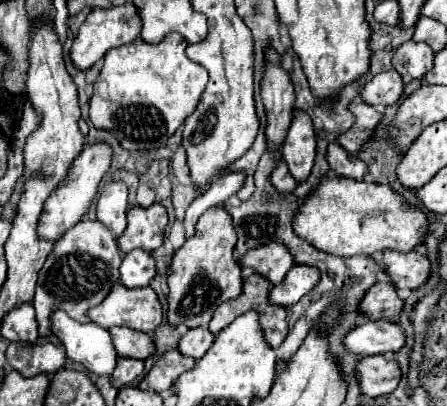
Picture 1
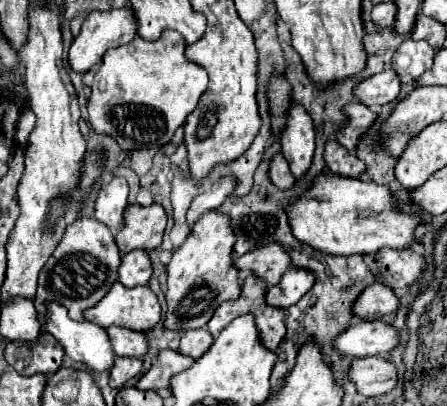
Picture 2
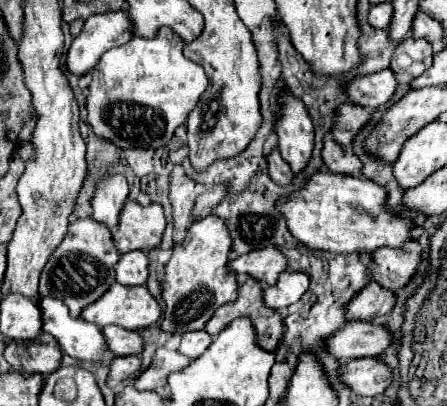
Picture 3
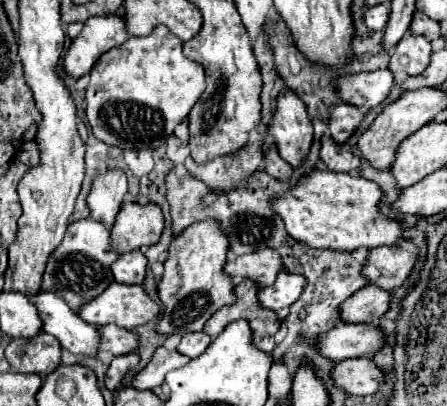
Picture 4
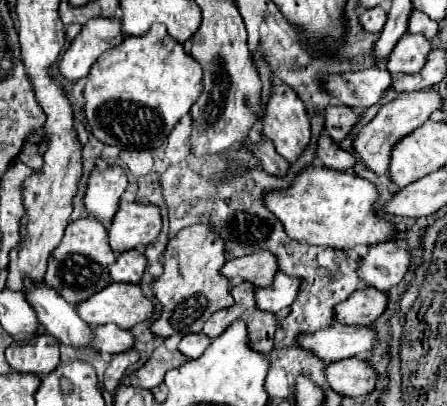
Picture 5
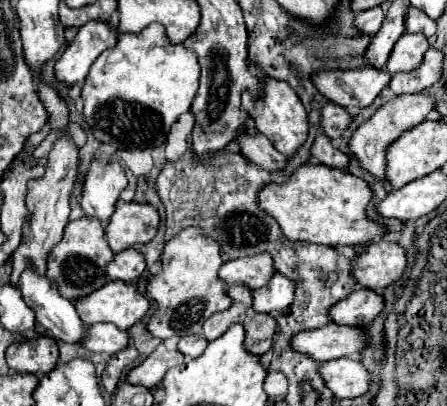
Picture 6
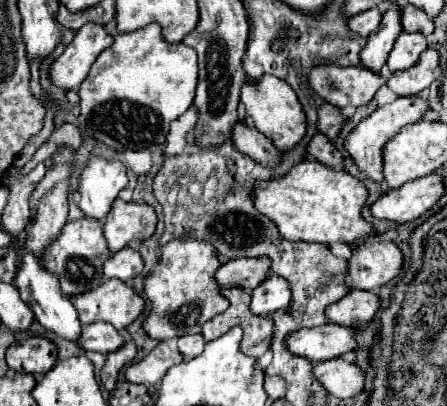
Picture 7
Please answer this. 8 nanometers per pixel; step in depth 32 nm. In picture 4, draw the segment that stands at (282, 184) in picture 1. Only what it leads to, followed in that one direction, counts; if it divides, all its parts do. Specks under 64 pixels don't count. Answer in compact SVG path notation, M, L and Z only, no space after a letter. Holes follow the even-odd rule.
M274 146L270 148L270 152L264 154L264 162L266 162L266 172L268 172L272 178L284 180L284 182L290 180L290 176L292 176L292 166L280 158L280 154L276 152Z

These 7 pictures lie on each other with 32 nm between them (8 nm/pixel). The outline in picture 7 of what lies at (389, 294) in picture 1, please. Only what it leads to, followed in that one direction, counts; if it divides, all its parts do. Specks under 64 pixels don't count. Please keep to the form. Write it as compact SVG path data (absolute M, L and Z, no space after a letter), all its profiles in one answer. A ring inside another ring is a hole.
M350 290L348 296L326 308L326 316L330 322L340 326L362 328L372 322L378 310L380 310L380 298L376 294L364 290Z

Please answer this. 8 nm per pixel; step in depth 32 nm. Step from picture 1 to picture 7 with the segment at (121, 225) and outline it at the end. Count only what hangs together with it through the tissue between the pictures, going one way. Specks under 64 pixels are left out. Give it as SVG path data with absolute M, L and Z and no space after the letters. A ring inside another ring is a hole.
M92 156L80 174L80 210L104 224L118 192L126 188L126 184L126 166L122 162Z

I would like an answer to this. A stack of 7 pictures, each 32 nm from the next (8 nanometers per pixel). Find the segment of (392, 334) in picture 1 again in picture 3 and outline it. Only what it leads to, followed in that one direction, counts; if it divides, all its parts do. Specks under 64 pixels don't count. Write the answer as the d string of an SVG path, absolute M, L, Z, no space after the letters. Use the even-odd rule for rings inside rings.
M350 322L328 338L328 352L338 360L380 356L394 342L394 334L384 324Z

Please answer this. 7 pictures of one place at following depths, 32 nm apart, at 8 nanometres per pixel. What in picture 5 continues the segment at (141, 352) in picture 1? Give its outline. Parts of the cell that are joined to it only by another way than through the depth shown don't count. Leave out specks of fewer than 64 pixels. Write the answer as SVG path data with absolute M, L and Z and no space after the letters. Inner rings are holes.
M102 324L94 328L94 342L92 348L96 352L108 352L108 354L120 354L134 348L134 336L128 330L116 328L116 324Z

